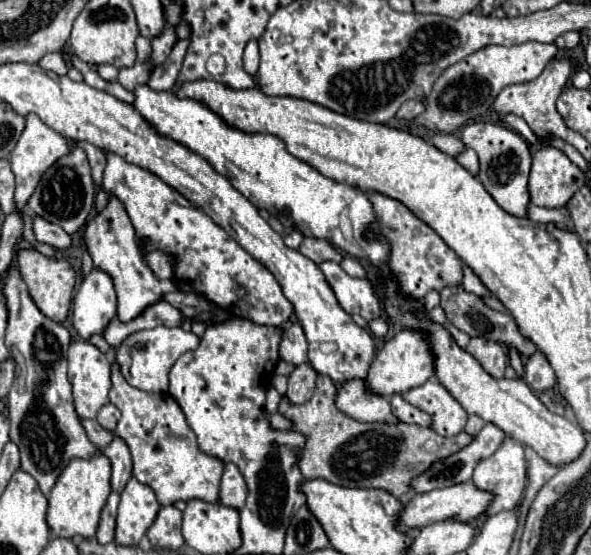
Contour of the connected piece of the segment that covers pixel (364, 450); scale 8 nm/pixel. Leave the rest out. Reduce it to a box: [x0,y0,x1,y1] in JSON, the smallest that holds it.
[279,376,473,498]

